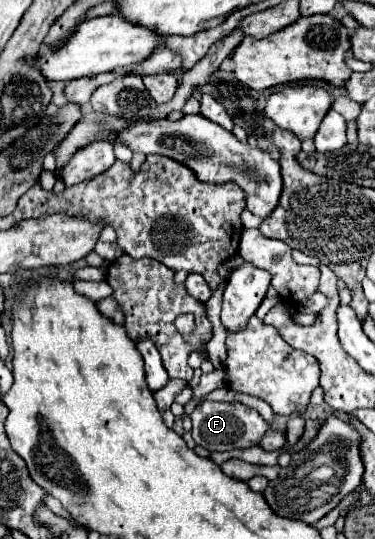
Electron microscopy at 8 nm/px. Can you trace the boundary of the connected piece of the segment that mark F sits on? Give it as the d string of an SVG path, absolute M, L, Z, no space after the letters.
M203 401L197 405L197 409L191 415L193 419L193 439L199 447L207 451L231 451L231 449L245 449L259 443L259 439L265 435L269 425L265 419L255 411L241 403L215 403L215 401Z

